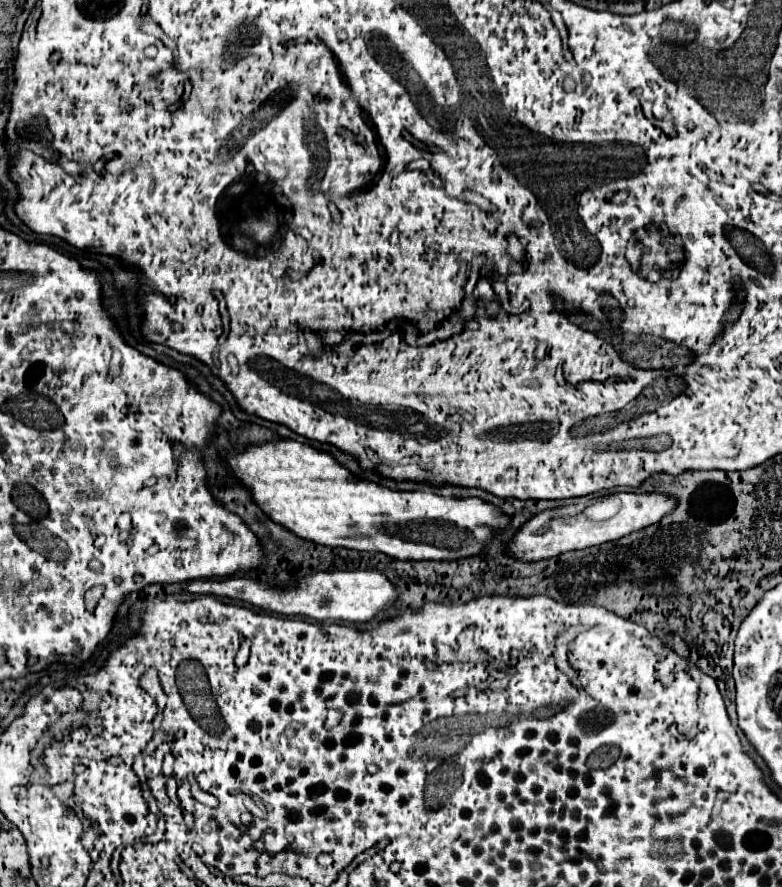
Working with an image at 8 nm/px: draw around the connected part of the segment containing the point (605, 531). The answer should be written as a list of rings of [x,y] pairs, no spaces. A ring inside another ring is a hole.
[[[621,493],[621,511],[607,519],[607,521],[593,521],[583,515],[585,505],[565,505],[565,507],[555,507],[547,509],[543,513],[537,513],[531,517],[515,535],[515,539],[509,545],[509,553],[517,559],[523,561],[539,561],[545,557],[555,557],[559,553],[571,551],[571,549],[585,549],[593,545],[601,545],[607,541],[621,539],[623,535],[629,535],[633,531],[639,531],[643,527],[649,527],[657,523],[665,513],[671,513],[677,507],[677,497],[669,493]]]

